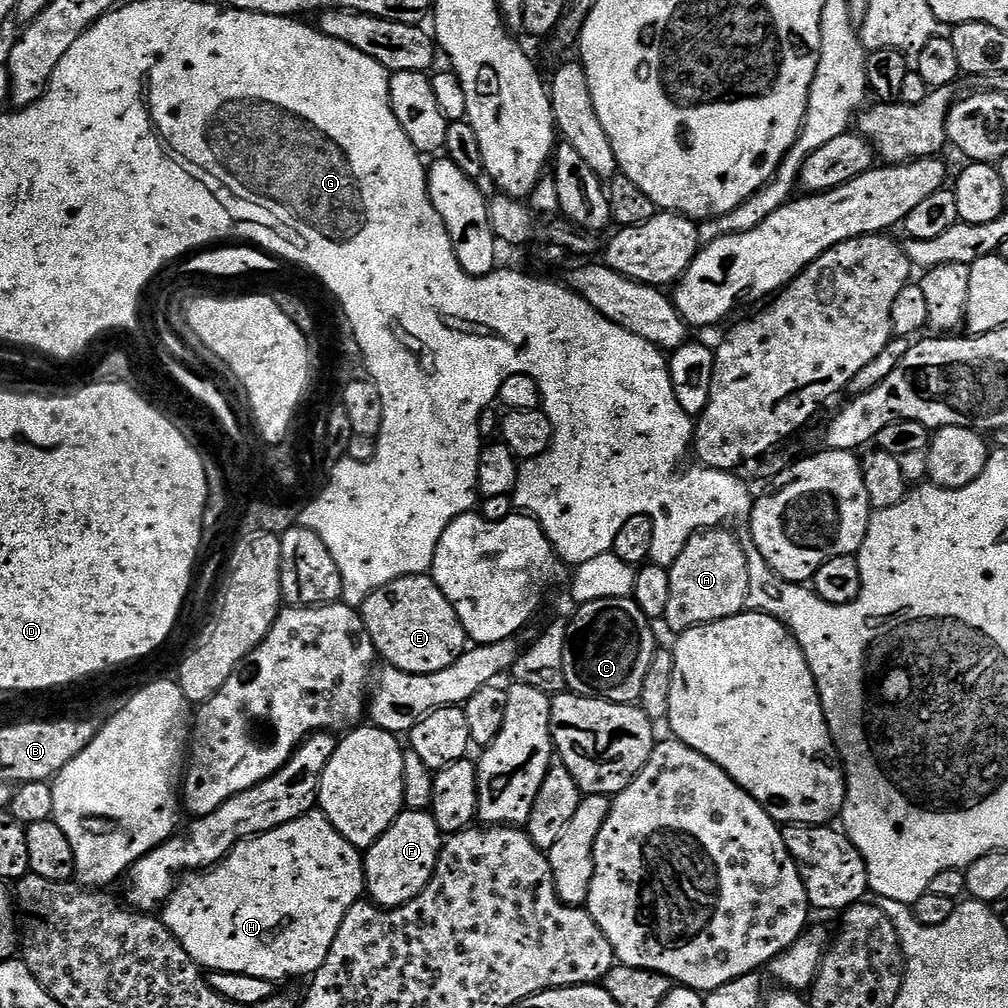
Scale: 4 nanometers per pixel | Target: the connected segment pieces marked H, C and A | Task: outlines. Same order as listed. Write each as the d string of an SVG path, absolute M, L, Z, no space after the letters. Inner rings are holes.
M313 810L286 826L240 840L226 859L203 874L185 875L165 902L162 919L186 954L208 972L250 974L250 978L279 982L287 976L311 977L324 965L346 910L361 903L365 892L361 849L342 838L323 812Z
M629 597L602 598L601 601L586 602L575 609L572 620L567 621L566 654L562 658L566 666L567 691L578 696L589 696L615 704L636 704L642 694L642 681L646 670L650 670L650 658L654 658L658 647L652 633L653 621L649 620Z
M727 527L709 528L706 532L696 532L684 544L682 554L668 569L670 578L670 603L666 605L663 618L665 625L673 628L673 633L679 634L690 630L694 626L702 626L710 622L718 622L722 618L736 616L748 608L748 587L750 574L748 573L748 559L744 553L744 544L735 536L735 531Z

